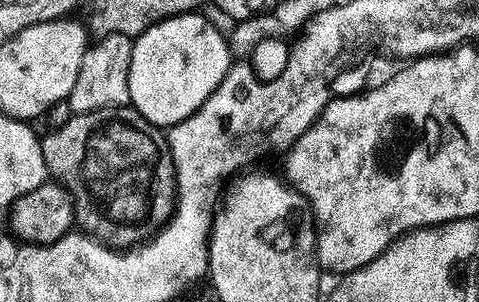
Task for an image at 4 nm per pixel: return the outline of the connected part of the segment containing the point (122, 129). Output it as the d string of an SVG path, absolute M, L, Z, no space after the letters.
M132 106L78 112L73 114L65 125L46 132L46 136L40 137L45 170L73 200L73 218L76 227L85 235L100 240L110 248L115 248L115 242L111 241L113 236L119 234L113 234L113 188L139 188L139 182L143 178L151 178L151 170L159 168L161 174L163 154L166 151L167 154L171 154L168 135L156 124L147 122L147 118L143 118L143 114L139 114Z

